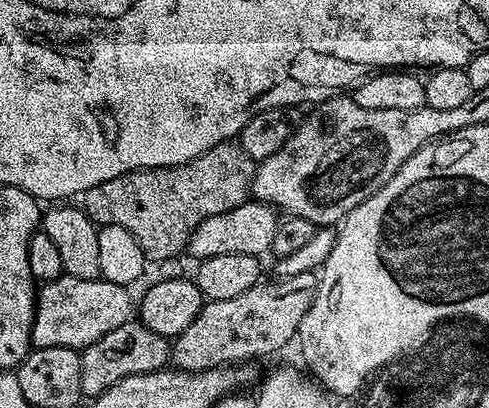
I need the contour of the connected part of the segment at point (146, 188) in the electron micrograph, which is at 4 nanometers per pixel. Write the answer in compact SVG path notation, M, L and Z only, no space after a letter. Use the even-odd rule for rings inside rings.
M236 140L221 142L216 144L216 148L208 148L208 152L196 156L196 160L188 160L179 166L133 170L112 180L104 180L104 184L96 184L96 188L88 188L81 195L80 206L99 227L128 228L128 232L136 236L136 244L140 244L151 263L166 262L189 247L192 232L200 223L208 220L208 216L220 216L251 197L255 169L255 162Z

